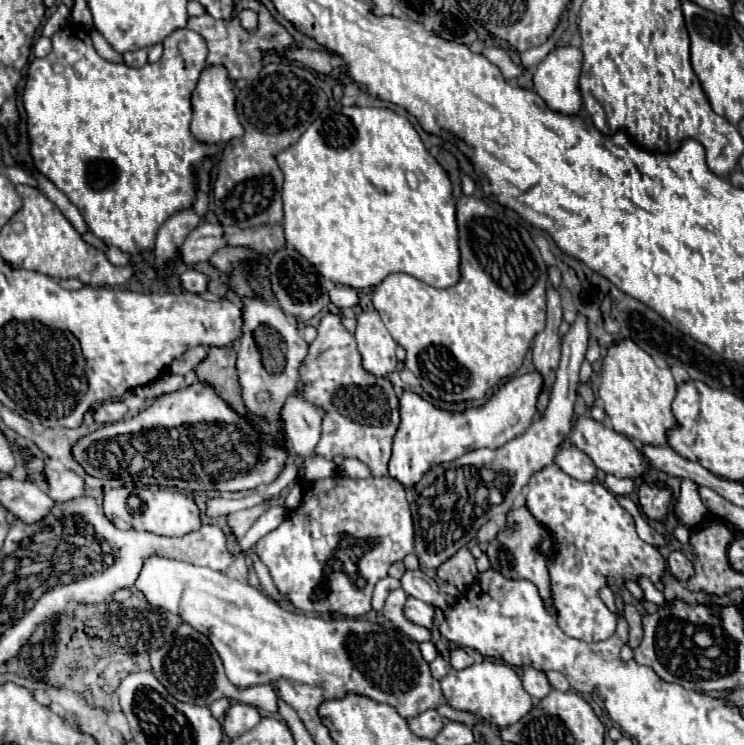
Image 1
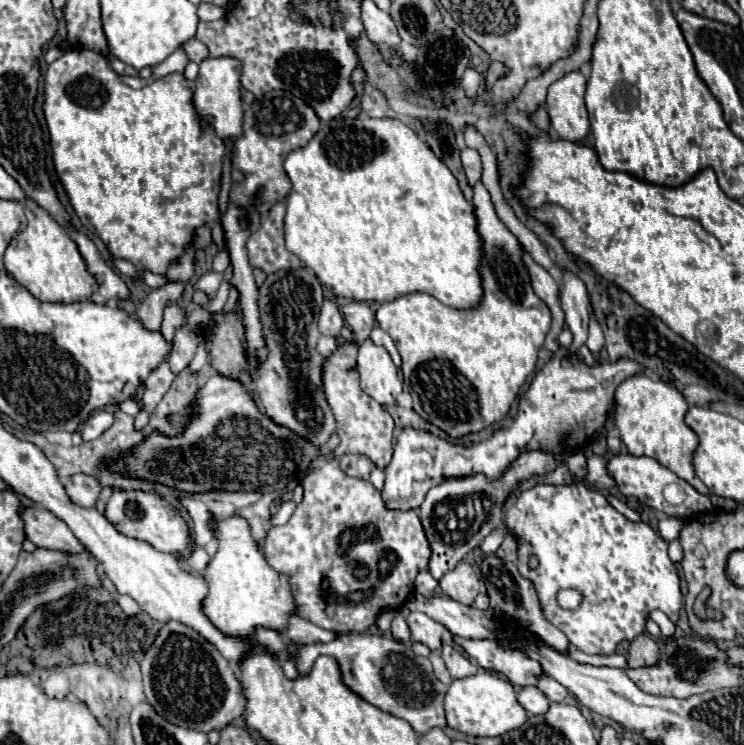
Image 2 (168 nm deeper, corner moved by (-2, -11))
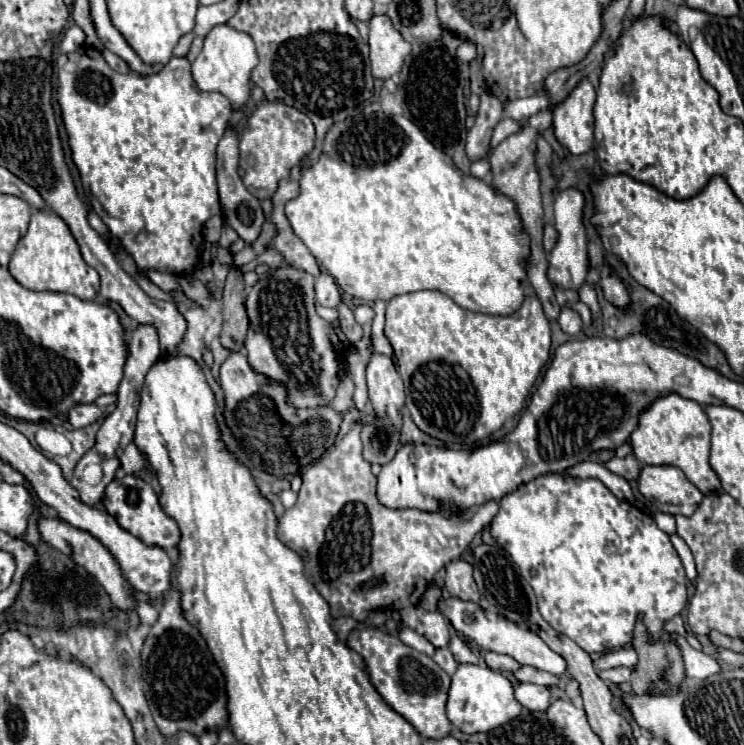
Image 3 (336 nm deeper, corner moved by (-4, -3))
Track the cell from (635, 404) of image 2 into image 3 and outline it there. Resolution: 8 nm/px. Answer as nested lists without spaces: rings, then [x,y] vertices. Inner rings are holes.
[[[669,392],[655,398],[655,402],[639,414],[639,424],[631,434],[631,446],[639,464],[677,466],[703,494],[715,494],[721,490],[721,484],[709,466],[709,438],[711,424],[703,406],[679,396],[677,392]]]

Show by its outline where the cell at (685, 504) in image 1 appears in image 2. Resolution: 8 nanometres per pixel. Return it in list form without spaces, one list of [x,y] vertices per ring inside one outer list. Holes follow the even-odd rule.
[[[661,516],[661,520],[659,520],[659,534],[663,536],[665,542],[677,540],[681,526],[683,526],[683,522],[679,518],[675,518],[675,516]]]

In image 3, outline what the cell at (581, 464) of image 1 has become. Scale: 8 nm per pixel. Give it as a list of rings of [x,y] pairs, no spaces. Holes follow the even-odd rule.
[[[629,454],[629,456],[625,456],[625,458],[617,458],[617,456],[613,456],[611,460],[605,462],[605,468],[611,470],[613,474],[625,478],[625,480],[637,480],[637,476],[639,476],[639,468],[641,468],[641,466],[639,466],[639,462],[635,460],[635,456]]]

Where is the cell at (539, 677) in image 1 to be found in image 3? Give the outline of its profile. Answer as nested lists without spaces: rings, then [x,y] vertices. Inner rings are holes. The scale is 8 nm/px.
[[[519,684],[515,688],[515,698],[527,710],[547,710],[549,708],[549,688],[537,684]]]

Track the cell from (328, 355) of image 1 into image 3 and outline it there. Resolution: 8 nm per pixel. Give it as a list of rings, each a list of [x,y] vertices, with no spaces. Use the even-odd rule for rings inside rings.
[[[321,272],[319,278],[315,280],[315,294],[317,294],[317,302],[319,302],[321,306],[337,308],[337,306],[341,304],[339,288],[337,288],[335,280],[333,280],[327,272]]]

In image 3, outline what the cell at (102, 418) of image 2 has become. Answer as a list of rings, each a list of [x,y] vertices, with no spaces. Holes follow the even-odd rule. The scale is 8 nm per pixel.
[[[79,404],[75,408],[71,408],[69,412],[69,422],[73,424],[73,428],[85,428],[93,422],[97,422],[101,418],[103,410],[97,404]]]

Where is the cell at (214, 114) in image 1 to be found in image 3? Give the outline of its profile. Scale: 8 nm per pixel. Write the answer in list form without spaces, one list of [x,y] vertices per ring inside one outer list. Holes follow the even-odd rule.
[[[227,24],[213,26],[211,32],[205,36],[203,50],[193,62],[193,80],[197,86],[205,92],[219,92],[229,98],[233,110],[239,110],[245,106],[249,92],[251,92],[251,70],[257,66],[257,56],[255,56],[255,44],[251,36],[245,32],[237,32]]]

